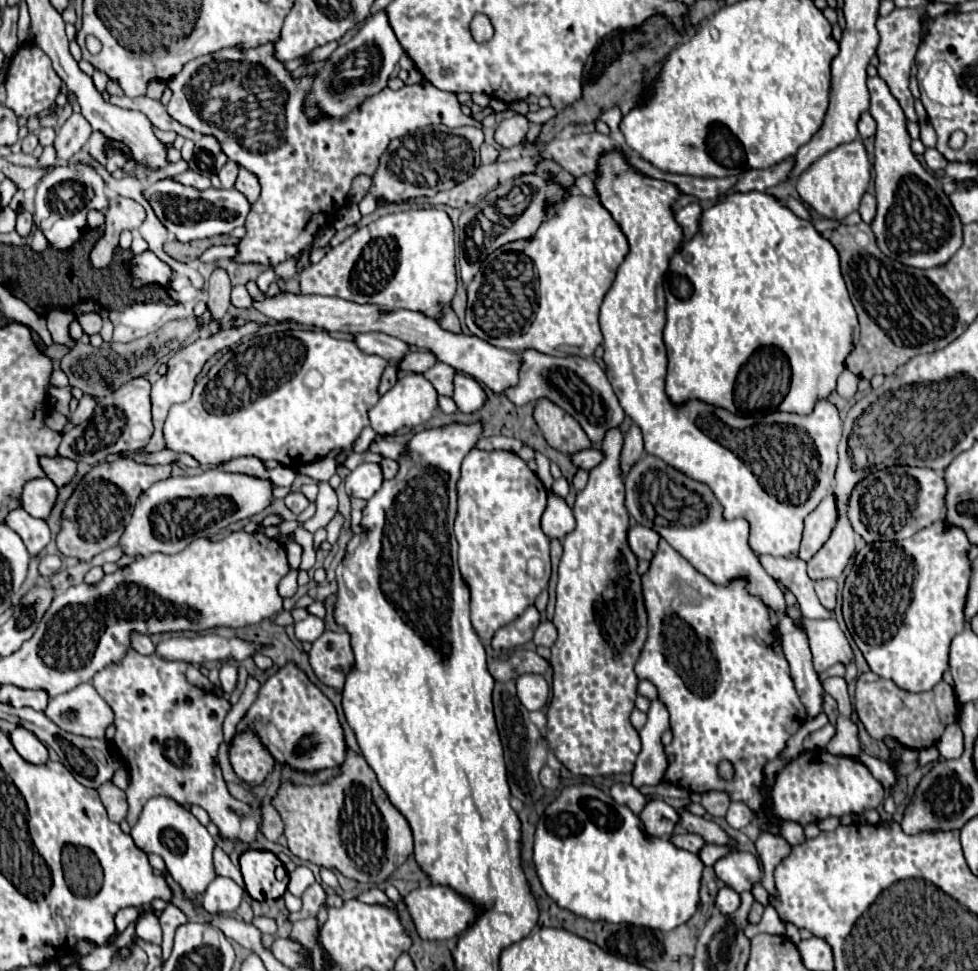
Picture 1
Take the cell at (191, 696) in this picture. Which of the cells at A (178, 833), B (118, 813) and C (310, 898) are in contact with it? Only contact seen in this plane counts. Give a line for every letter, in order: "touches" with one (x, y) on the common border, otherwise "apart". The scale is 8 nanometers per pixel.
A: touches (155, 796)
B: touches (127, 803)
C: apart

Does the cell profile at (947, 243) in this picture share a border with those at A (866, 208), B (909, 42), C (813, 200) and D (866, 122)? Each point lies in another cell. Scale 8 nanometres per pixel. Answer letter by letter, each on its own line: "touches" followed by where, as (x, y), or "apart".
A: touches (876, 207)
B: touches (894, 96)
C: touches (872, 172)
D: touches (875, 122)

